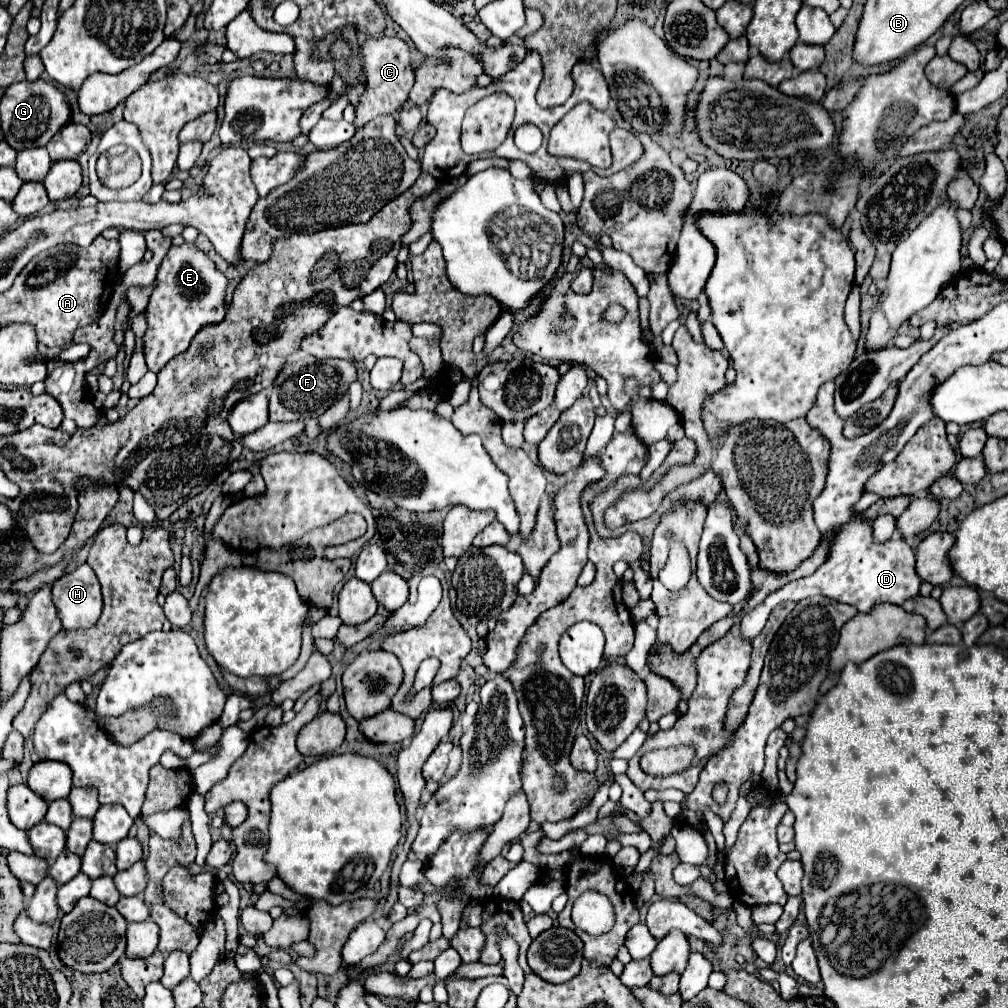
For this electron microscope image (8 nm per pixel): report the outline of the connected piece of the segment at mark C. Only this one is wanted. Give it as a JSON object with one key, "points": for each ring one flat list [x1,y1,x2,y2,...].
{"points":[[371,38,365,42,361,56,365,58,363,68,367,74,369,88,359,102,355,126,365,126,369,120,373,120,379,114,397,112,403,106,403,102,407,100,407,94,409,94,413,80,415,80,411,60,409,60,409,48,399,38]]}

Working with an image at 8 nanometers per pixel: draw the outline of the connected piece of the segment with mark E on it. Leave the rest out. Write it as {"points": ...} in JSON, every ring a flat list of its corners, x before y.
{"points":[[183,242,167,252,157,270,155,288,145,310,147,330,143,334,143,354,151,372,159,372,173,356,185,352,201,328,221,324,221,320,225,320,225,292,225,274,201,248]]}

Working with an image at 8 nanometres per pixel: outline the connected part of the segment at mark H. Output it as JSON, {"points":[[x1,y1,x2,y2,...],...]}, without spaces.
{"points":[[81,564,71,574,53,582,53,602,63,628,89,628,101,616,101,588,89,564]]}

